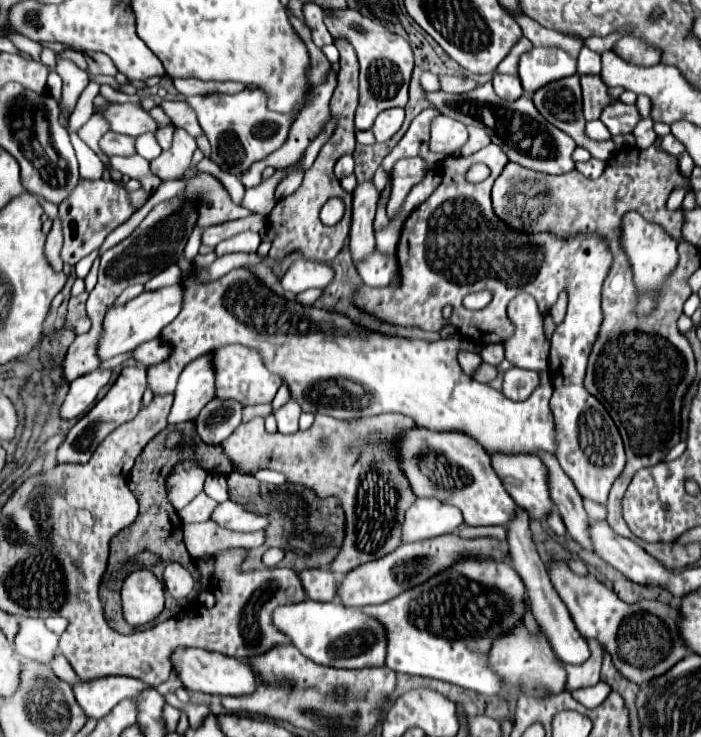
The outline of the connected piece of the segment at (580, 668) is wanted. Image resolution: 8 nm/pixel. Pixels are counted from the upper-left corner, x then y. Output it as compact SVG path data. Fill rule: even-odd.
M590 641L590 659L582 665L566 665L564 663L564 669L566 669L566 685L564 685L564 691L572 693L576 689L582 689L582 687L590 687L590 685L596 685L600 681L600 665L602 665L602 645L598 645L598 641Z

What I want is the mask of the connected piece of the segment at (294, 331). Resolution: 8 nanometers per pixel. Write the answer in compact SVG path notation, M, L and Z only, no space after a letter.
M246 267L232 269L228 275L208 285L188 283L184 287L184 309L162 331L162 339L168 341L174 347L174 351L168 361L148 367L148 385L152 387L154 393L175 391L182 369L192 359L216 351L224 345L240 343L258 349L262 353L268 369L272 369L272 373L278 373L288 383L290 393L302 405L302 411L314 415L324 413L336 419L370 417L370 415L394 411L412 417L418 425L432 431L444 431L444 433L456 431L470 435L488 453L538 455L540 451L546 451L550 455L556 455L556 427L554 427L552 411L548 407L548 401L553 393L549 375L548 380L545 380L545 388L537 388L528 399L518 403L508 401L500 391L492 389L490 385L474 381L460 369L456 361L456 353L460 349L478 351L478 347L468 339L454 335L448 339L426 343L418 339L400 339L400 337L384 337L378 333L368 333L342 315L332 315L314 307L302 307L296 301L284 301L282 297L266 289Z

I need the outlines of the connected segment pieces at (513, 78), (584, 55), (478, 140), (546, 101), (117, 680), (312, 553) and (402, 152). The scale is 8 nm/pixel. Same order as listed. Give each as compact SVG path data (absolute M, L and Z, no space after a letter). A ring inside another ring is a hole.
M494 73L492 85L494 85L494 91L496 91L502 99L506 99L506 101L514 101L516 97L522 95L522 85L520 85L518 75Z
M584 43L582 51L578 55L578 73L580 75L586 75L586 73L600 75L600 55L594 53L594 51L590 51Z
M471 125L467 126L467 129L470 134L470 141L468 141L468 145L466 145L466 151L455 153L455 156L468 156L474 154L482 149L482 147L486 147L491 143L491 139L488 137L488 133L486 133L484 129Z
M578 75L564 77L540 87L532 95L532 101L546 121L550 121L554 127L560 127L576 141L576 145L588 149L592 157L604 161L604 143L594 143L584 135L586 121L582 117L582 93Z
M104 677L102 681L88 681L88 683L74 685L74 695L78 705L86 713L86 717L100 721L122 699L136 697L146 687L150 685L132 677Z
M238 471L228 475L228 491L232 501L244 505L246 509L268 513L270 517L270 525L266 529L266 543L258 549L250 549L248 559L244 561L244 569L262 569L262 553L270 547L280 547L286 553L280 565L296 569L298 573L316 567L328 569L338 557L346 535L346 517L338 497L322 499L312 489L294 483L284 483L280 487L266 485L260 483L256 477L242 475Z
M424 109L414 121L410 123L406 135L398 141L398 145L390 151L390 155L384 157L382 167L386 171L392 171L392 165L402 157L422 157L428 155L428 135L430 135L430 121L436 117L436 109Z

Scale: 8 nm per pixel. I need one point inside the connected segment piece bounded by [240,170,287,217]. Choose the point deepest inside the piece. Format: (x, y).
(260, 199)

